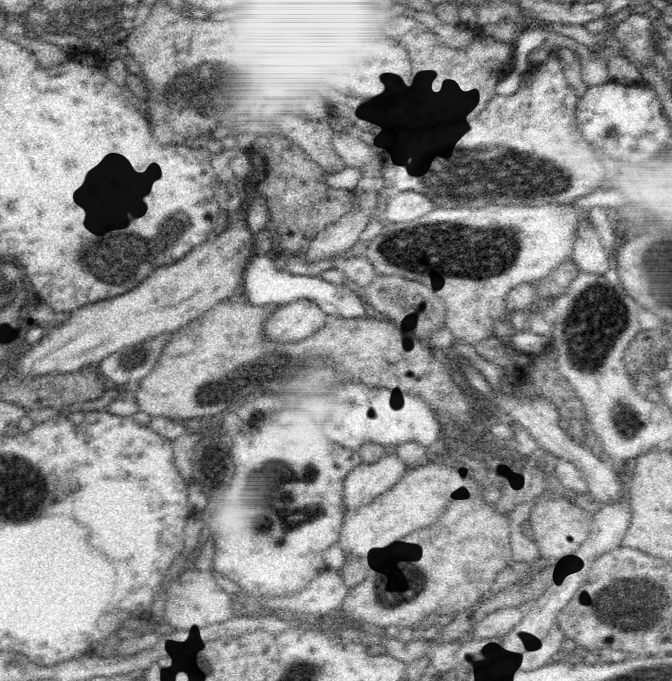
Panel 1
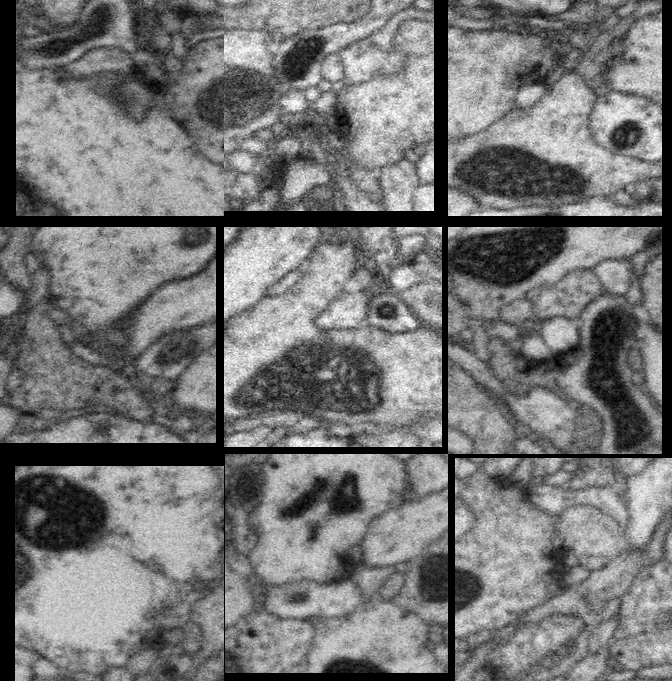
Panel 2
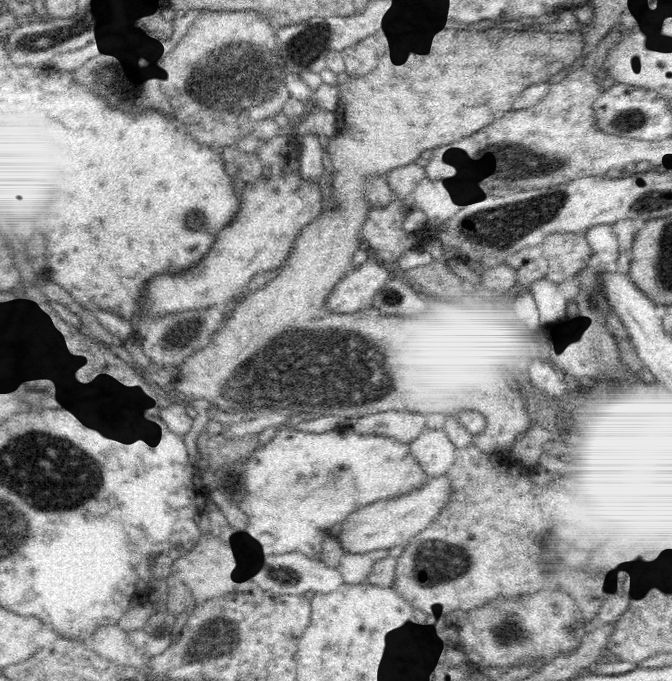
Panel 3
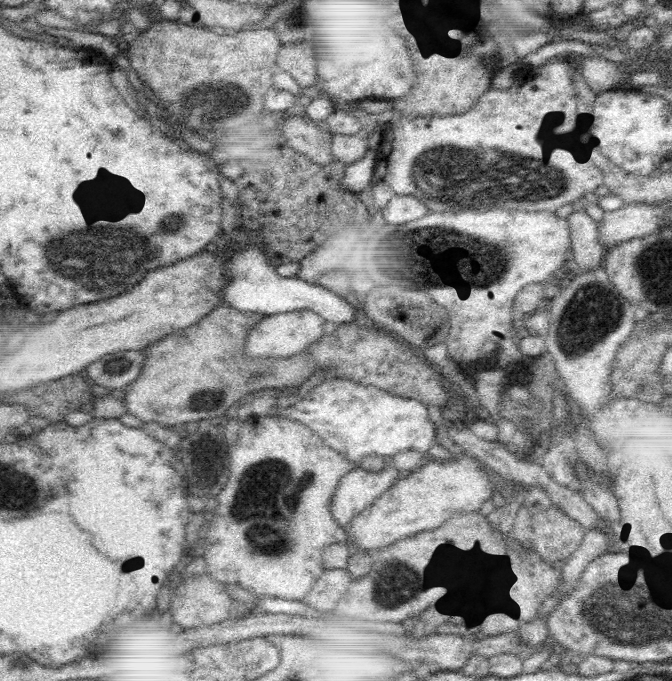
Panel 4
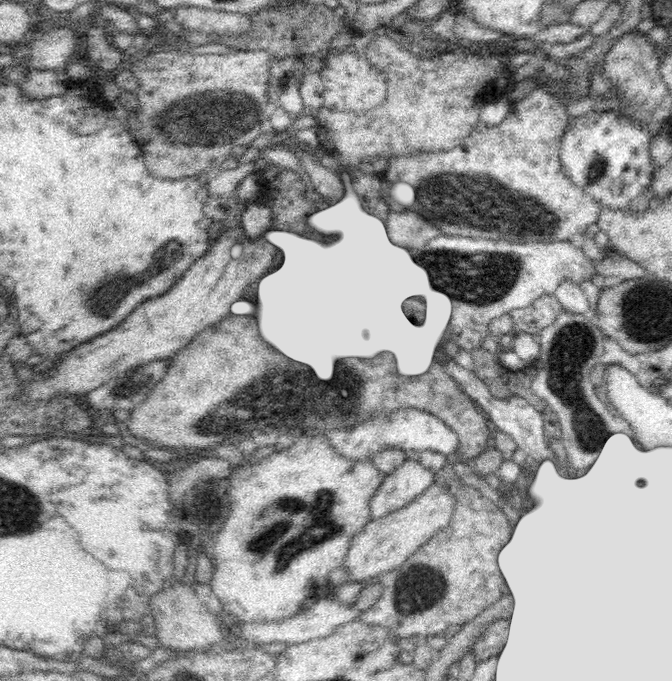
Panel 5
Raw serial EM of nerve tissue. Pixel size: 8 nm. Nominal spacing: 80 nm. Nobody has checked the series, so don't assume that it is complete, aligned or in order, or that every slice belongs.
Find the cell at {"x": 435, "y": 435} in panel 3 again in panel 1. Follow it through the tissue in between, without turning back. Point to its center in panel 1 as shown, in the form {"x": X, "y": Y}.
{"x": 365, "y": 482}

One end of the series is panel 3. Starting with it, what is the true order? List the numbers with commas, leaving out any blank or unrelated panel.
3, 2, 5, 1, 4

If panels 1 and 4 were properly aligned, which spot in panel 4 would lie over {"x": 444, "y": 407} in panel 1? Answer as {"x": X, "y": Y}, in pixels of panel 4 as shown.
{"x": 444, "y": 412}

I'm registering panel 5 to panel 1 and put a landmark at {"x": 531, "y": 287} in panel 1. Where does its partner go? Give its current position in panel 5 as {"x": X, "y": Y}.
{"x": 519, "y": 318}

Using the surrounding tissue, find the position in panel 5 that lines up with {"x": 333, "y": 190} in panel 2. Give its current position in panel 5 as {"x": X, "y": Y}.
{"x": 308, "y": 205}

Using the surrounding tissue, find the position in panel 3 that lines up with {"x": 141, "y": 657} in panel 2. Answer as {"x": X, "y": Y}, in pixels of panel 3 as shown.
{"x": 134, "y": 620}

